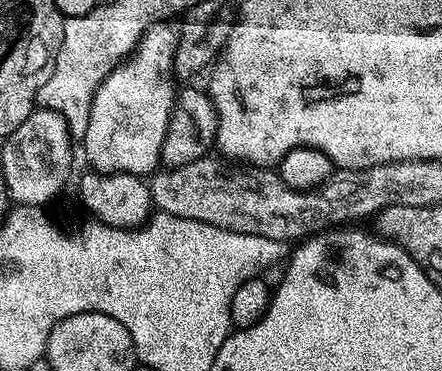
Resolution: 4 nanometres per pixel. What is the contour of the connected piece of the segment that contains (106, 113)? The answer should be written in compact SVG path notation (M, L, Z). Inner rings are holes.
M168 20L155 22L152 27L140 37L140 42L137 44L135 50L133 50L124 61L119 62L117 66L112 69L110 74L106 76L106 80L102 80L102 84L98 88L98 92L92 101L92 107L90 108L90 124L86 124L86 136L82 140L82 146L84 146L84 158L92 165L89 167L91 167L95 173L138 174L141 176L148 176L161 165L160 153L162 152L162 140L166 140L166 128L170 124L170 116L172 115L172 109L176 106L176 98L178 95L177 87L172 87L172 82L168 79L168 74L170 76L170 71L173 69L173 58L181 37L181 31L177 28L175 30L172 25L173 23Z

